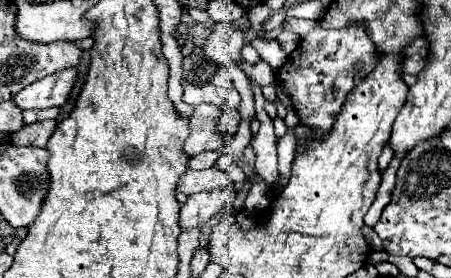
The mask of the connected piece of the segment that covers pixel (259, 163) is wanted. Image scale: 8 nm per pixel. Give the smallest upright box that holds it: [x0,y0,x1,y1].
[250,78,278,184]

